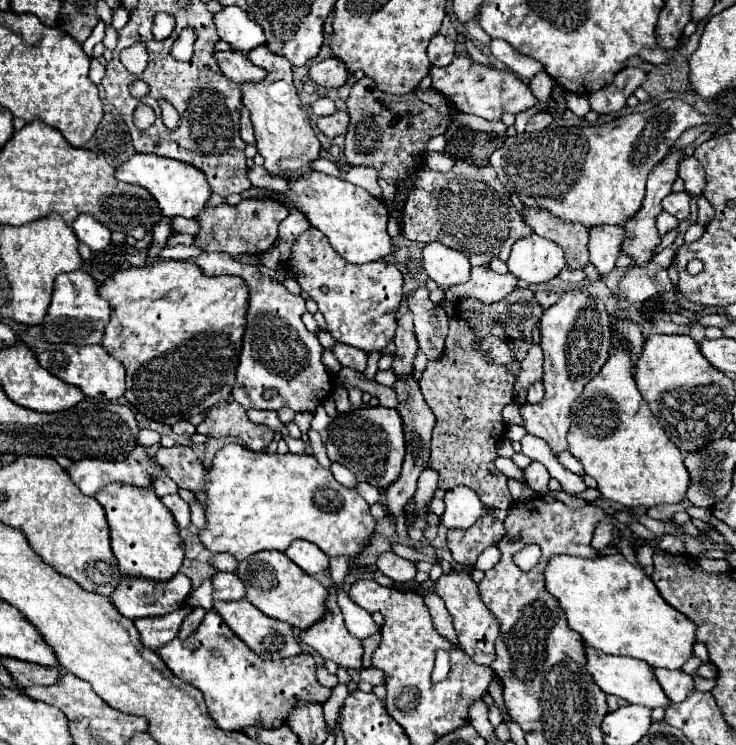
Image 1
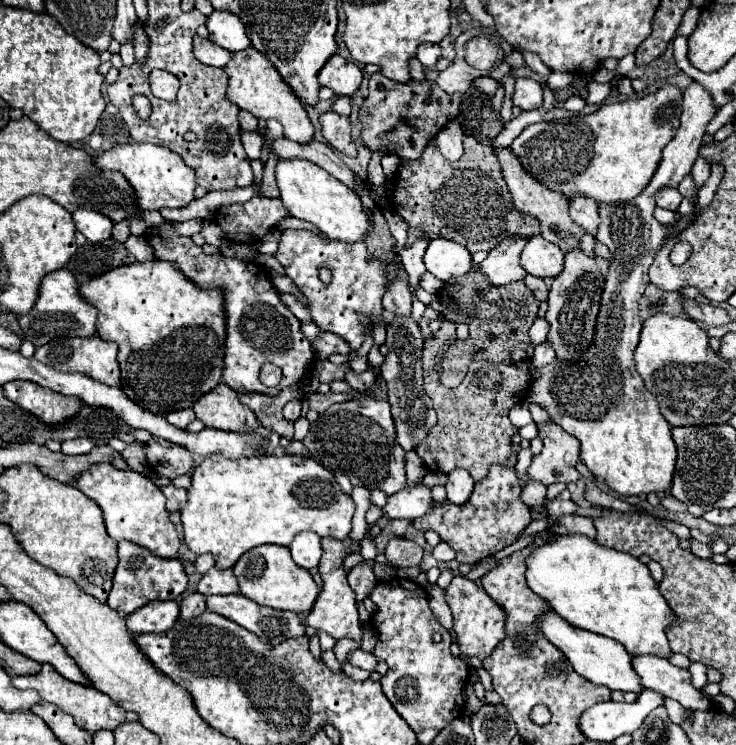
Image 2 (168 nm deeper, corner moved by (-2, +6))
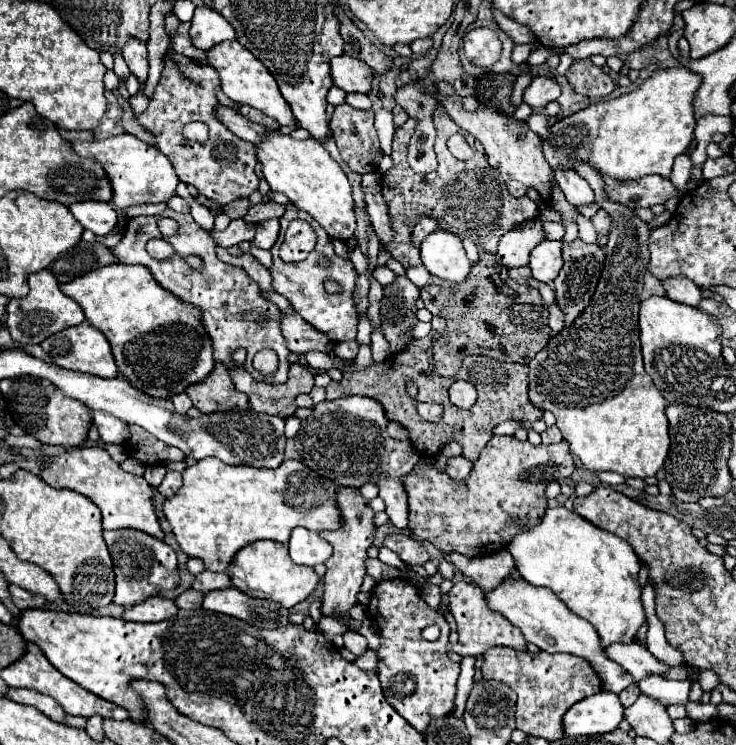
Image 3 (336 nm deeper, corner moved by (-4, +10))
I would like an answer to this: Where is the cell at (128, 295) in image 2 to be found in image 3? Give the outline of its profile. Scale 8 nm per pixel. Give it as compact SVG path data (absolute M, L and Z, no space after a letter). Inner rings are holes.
M112 264L78 276L78 280L60 284L60 290L72 300L76 300L82 306L86 320L106 336L106 340L112 346L118 370L122 372L122 376L126 376L130 384L134 384L134 388L156 398L170 398L174 394L184 392L190 384L204 380L214 368L212 342L210 336L206 336L206 330L202 328L198 310L190 308L188 304L182 304L164 288L158 288L158 282L154 282L146 268Z

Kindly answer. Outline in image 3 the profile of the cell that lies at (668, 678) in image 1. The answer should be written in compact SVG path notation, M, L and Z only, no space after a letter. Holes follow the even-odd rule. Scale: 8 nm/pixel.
M612 644L608 648L604 648L606 656L620 664L628 674L634 676L636 682L640 682L642 678L646 678L650 672L654 674L664 674L670 666L658 662L644 646L640 644Z

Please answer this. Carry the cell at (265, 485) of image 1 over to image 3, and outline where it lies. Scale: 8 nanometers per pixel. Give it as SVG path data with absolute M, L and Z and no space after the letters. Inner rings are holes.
M204 458L184 470L182 488L174 496L166 498L162 510L174 530L174 538L180 550L190 558L200 558L204 562L204 568L210 572L224 572L234 554L250 542L266 538L286 544L292 528L296 526L304 526L314 532L334 530L338 526L338 508L334 504L336 488L338 486L334 482L322 480L300 460L284 460L276 470L258 470L250 466L226 466L220 460Z

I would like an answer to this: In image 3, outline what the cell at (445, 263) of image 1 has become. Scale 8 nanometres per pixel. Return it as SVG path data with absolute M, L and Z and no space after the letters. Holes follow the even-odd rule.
M434 230L420 244L420 258L432 276L448 282L462 282L470 272L470 260L458 236Z

